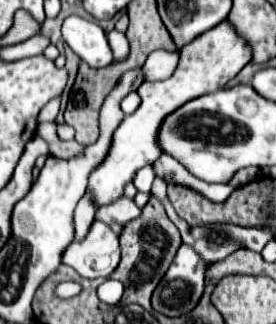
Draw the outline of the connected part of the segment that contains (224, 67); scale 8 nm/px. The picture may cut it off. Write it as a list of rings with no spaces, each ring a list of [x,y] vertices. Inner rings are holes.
[[[226,19],[226,21],[218,23],[214,29],[198,35],[192,43],[188,43],[180,49],[180,63],[168,79],[144,81],[138,87],[142,105],[132,115],[122,119],[122,123],[114,131],[112,145],[108,149],[106,159],[90,173],[86,193],[90,195],[92,203],[96,207],[102,207],[102,205],[110,205],[118,197],[122,197],[124,187],[128,183],[134,183],[136,173],[146,165],[154,165],[154,161],[162,155],[162,151],[156,143],[156,133],[158,133],[162,119],[168,113],[172,113],[174,109],[178,109],[180,105],[224,87],[232,77],[236,77],[240,73],[240,69],[250,59],[252,59],[250,43],[244,37],[240,37],[236,33],[236,29],[232,27],[232,23]]]

